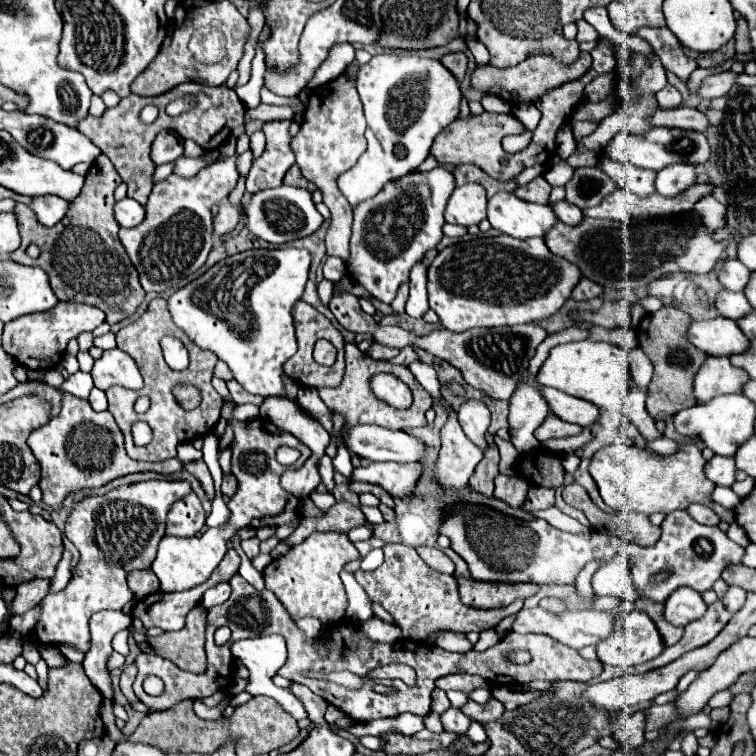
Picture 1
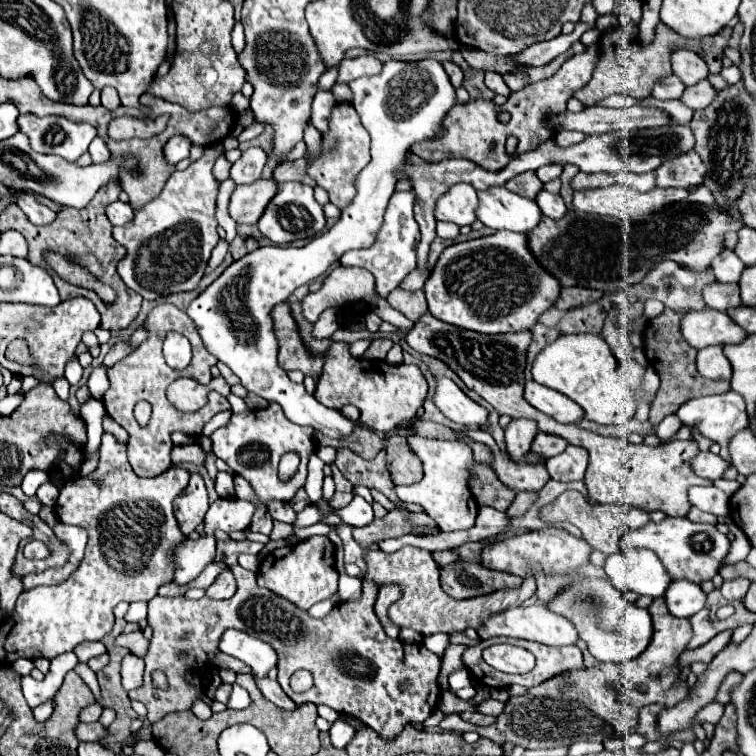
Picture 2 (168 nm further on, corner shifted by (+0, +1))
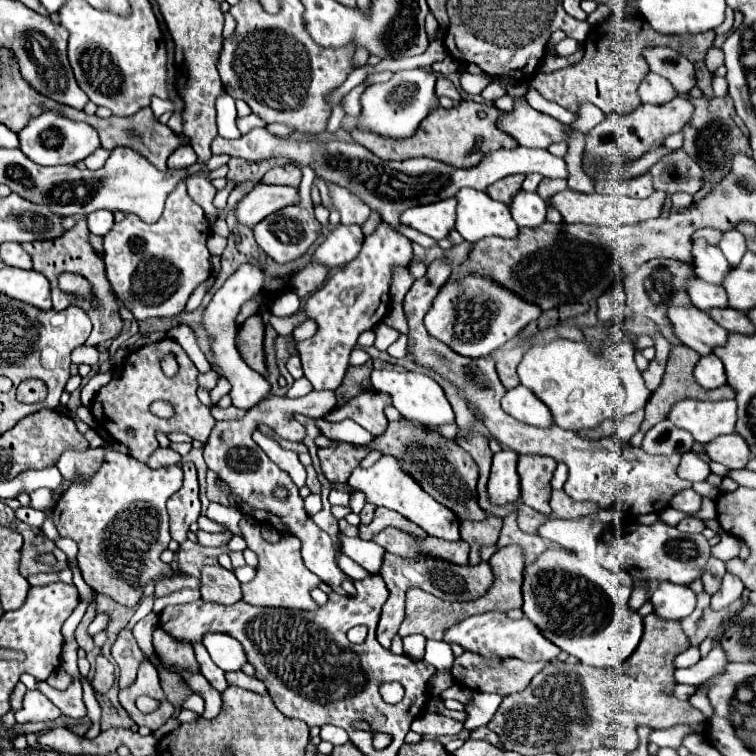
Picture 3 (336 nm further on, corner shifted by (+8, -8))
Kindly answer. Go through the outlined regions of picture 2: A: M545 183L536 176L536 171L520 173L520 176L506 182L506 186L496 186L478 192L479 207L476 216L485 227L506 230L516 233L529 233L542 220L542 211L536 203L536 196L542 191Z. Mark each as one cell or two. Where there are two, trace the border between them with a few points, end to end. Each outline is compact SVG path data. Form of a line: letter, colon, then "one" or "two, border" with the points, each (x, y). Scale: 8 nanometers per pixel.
A: two, border (505, 188), (520, 194), (534, 200)

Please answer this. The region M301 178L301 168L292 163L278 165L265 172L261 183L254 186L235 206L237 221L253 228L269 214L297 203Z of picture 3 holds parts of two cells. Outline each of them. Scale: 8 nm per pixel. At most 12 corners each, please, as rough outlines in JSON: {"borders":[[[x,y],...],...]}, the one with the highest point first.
{"borders":[[[286,163],[265,172],[261,183],[299,188],[301,168]],[[259,183],[235,206],[253,228],[297,203],[298,188]]]}

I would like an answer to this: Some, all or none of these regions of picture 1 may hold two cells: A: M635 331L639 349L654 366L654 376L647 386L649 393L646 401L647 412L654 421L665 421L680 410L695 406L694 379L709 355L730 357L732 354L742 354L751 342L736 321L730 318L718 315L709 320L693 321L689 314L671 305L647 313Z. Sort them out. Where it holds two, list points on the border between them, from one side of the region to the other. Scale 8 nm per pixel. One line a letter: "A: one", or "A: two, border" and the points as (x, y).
A: two, border (693, 321), (688, 326), (685, 337), (693, 345), (709, 354)

